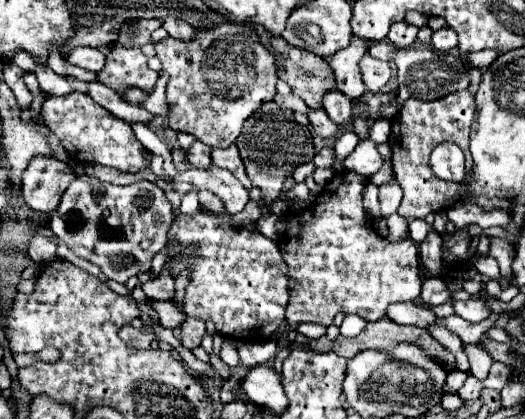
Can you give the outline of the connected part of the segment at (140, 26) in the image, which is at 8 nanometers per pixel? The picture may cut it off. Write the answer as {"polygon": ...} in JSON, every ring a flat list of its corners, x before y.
{"polygon":[[140,18,140,20,126,20,120,24,118,30,118,44,132,48,132,46,146,46,150,44,150,36,152,32,160,26,160,22,156,18]]}

